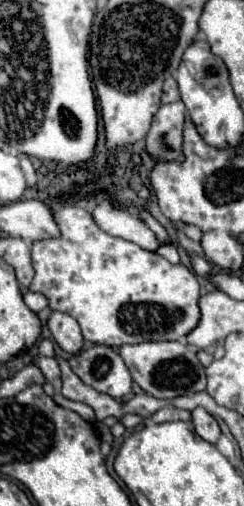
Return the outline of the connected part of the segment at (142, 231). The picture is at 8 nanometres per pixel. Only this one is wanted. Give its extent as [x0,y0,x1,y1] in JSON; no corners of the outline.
[93,200,159,252]

